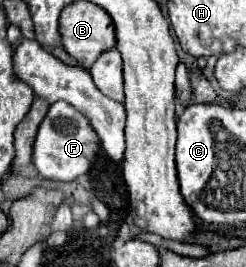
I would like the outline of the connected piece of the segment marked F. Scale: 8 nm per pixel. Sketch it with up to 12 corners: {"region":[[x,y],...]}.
{"region":[[68,102],[50,106],[32,160],[42,178],[72,182],[102,142]]}

